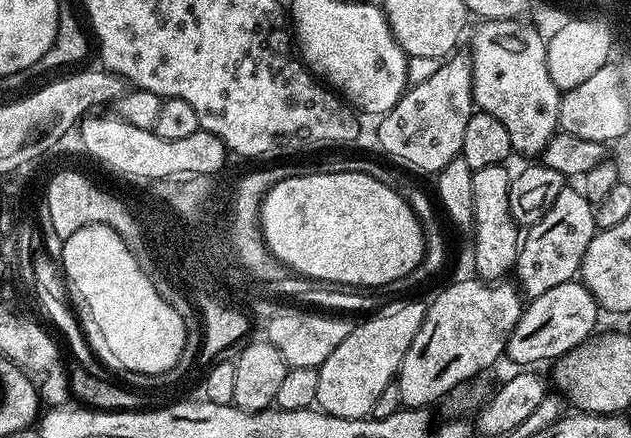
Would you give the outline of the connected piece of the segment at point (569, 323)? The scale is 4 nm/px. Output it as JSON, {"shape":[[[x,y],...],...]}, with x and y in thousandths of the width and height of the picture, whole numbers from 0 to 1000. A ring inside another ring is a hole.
{"shape":[[[921,642],[886,648],[861,674],[838,683],[829,696],[827,719],[805,767],[800,815],[808,815],[821,840],[846,840],[851,826],[876,829],[910,799],[943,760],[951,701],[938,667]]]}

